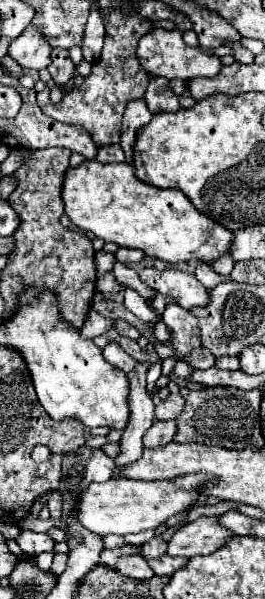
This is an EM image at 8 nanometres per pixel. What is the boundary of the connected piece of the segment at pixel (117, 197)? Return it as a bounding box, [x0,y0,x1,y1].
[62,161,234,263]

